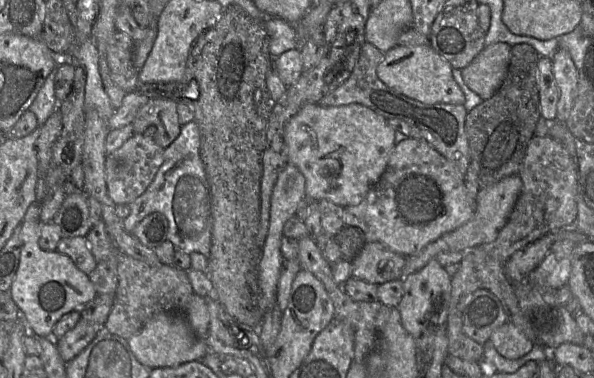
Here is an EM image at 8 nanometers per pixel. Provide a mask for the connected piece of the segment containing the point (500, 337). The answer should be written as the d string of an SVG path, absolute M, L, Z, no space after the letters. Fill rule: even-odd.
M510 321L495 329L489 341L499 354L510 360L523 357L532 350L534 345L534 342Z

